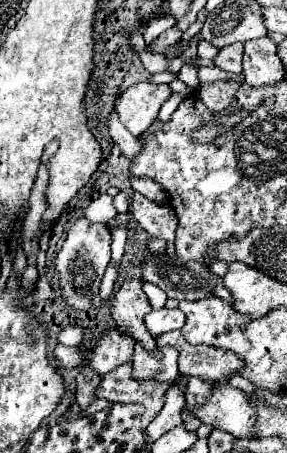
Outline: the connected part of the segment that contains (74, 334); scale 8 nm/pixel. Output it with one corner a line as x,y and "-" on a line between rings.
65,327
59,335
57,341
61,345
79,345
83,339
83,329
81,327

